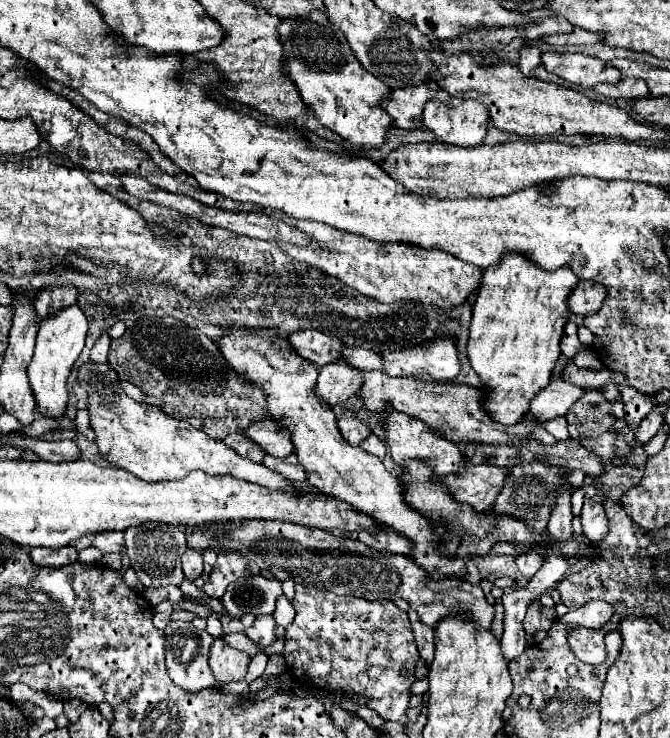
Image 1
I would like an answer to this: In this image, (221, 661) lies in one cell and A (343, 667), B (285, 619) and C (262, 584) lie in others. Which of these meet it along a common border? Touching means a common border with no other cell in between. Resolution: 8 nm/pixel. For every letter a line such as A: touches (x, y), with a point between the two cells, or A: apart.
A: apart
B: apart
C: apart

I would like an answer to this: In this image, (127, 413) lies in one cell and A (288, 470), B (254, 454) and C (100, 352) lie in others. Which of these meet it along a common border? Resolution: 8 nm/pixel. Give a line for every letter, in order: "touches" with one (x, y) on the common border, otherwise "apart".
A: touches (278, 474)
B: touches (240, 454)
C: touches (97, 361)

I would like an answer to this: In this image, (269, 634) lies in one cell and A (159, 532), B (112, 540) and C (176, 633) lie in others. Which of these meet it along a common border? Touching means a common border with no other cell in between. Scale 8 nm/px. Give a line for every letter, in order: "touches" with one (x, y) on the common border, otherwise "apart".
A: apart
B: apart
C: apart

